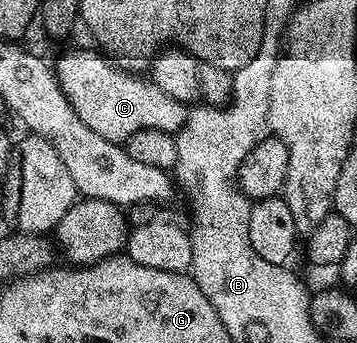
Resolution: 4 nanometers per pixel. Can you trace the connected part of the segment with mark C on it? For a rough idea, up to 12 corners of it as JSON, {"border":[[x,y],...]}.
{"border":[[87,49],[55,78],[97,135],[178,133],[189,109]]}

